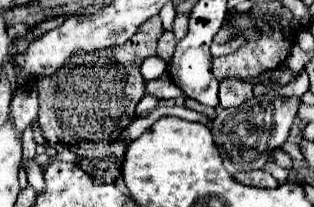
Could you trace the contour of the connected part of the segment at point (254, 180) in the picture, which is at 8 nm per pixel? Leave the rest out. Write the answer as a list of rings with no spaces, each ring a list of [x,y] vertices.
[[[246,171],[246,173],[236,173],[234,179],[242,185],[250,185],[250,187],[266,187],[266,189],[272,189],[272,187],[278,187],[276,179],[266,173],[266,171]]]

